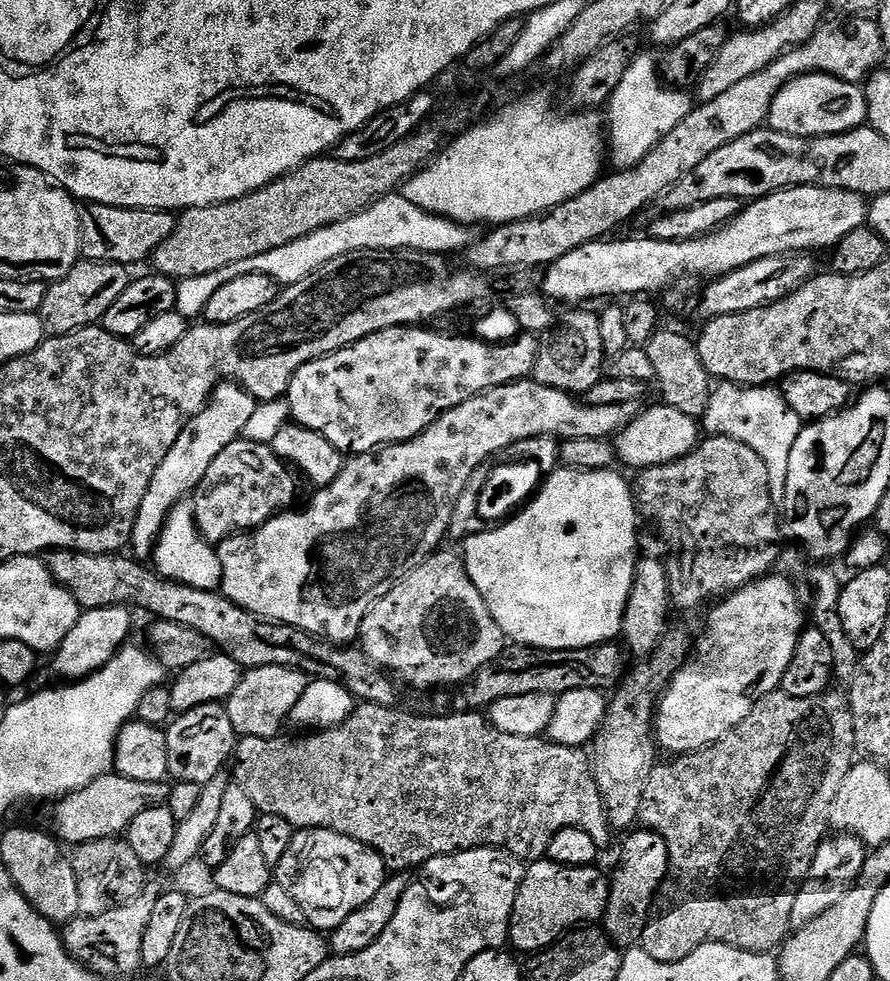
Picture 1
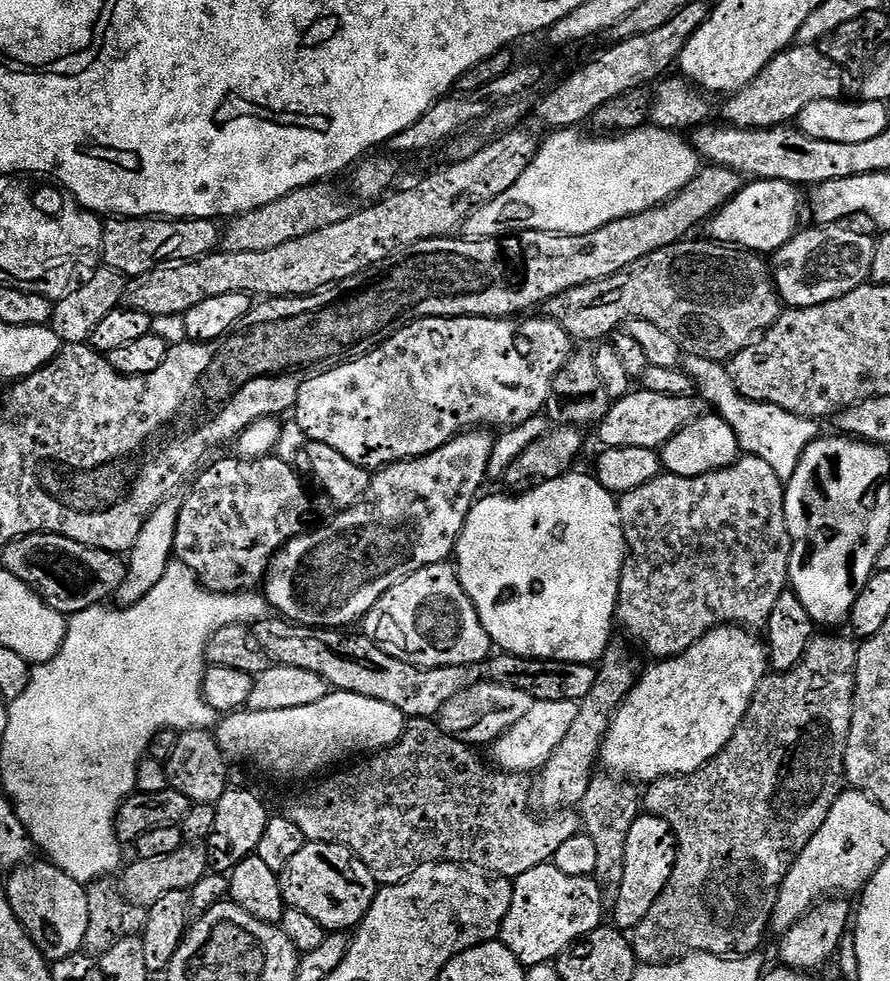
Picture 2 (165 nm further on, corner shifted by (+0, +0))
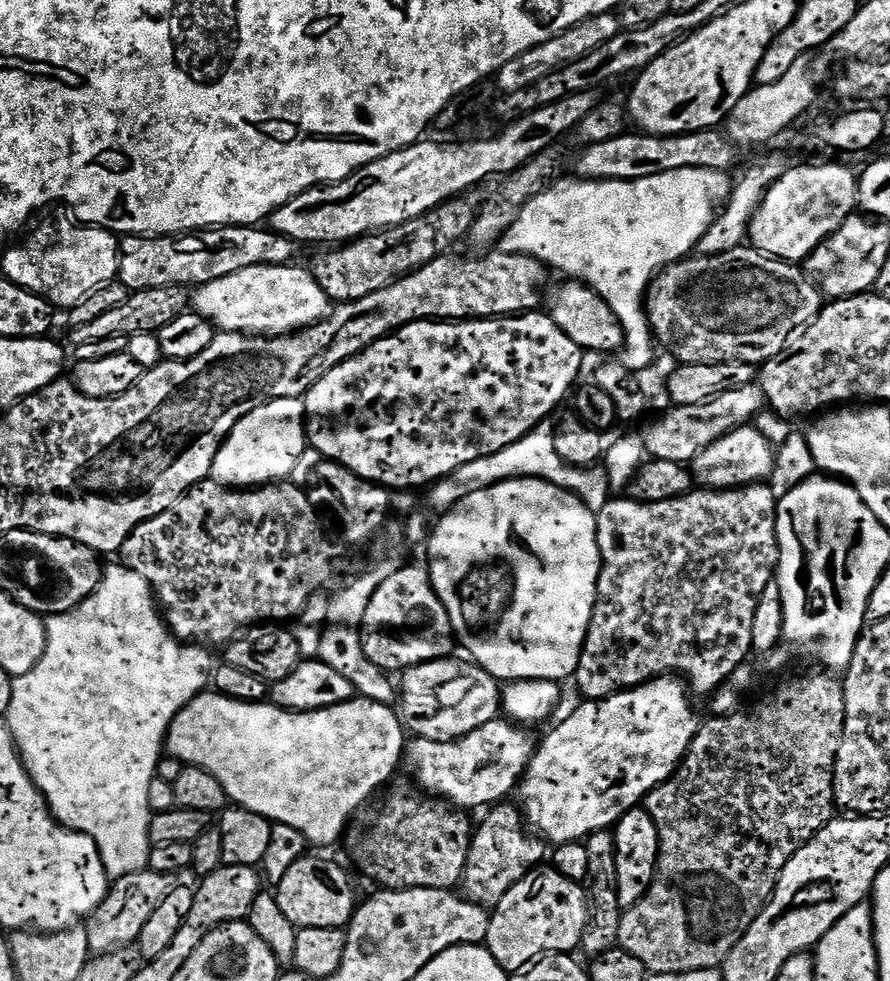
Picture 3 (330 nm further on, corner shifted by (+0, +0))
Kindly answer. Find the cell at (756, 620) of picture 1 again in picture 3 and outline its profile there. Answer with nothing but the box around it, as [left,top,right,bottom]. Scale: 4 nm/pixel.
[518,675,702,846]

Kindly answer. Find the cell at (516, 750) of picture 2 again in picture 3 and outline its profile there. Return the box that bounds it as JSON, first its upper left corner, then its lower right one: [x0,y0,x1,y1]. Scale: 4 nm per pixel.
[406,718,534,810]

